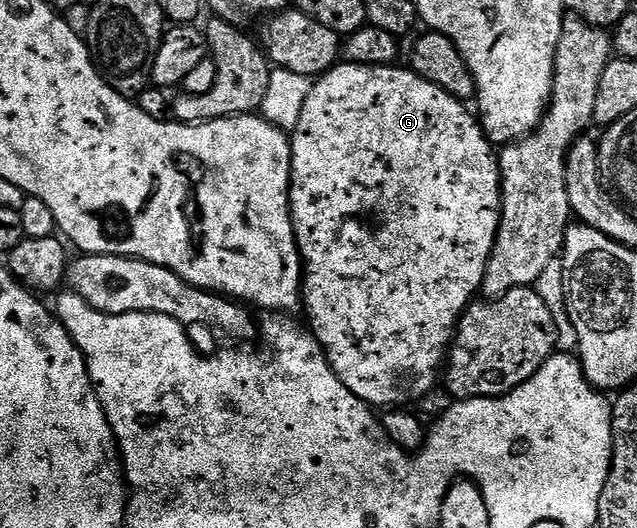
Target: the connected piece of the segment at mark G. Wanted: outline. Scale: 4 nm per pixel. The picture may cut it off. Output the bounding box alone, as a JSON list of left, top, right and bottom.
[288,63,500,410]

